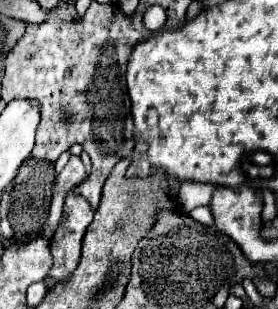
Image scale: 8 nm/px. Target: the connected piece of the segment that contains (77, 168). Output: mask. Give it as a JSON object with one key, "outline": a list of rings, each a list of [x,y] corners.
{"outline":[[[72,155],[70,161],[66,163],[66,167],[58,173],[56,177],[56,185],[54,185],[54,199],[50,205],[50,215],[48,215],[48,225],[44,227],[44,237],[50,239],[52,237],[52,227],[60,221],[62,217],[62,209],[64,209],[64,199],[66,195],[80,185],[86,179],[86,169],[82,165],[82,159]]]}

